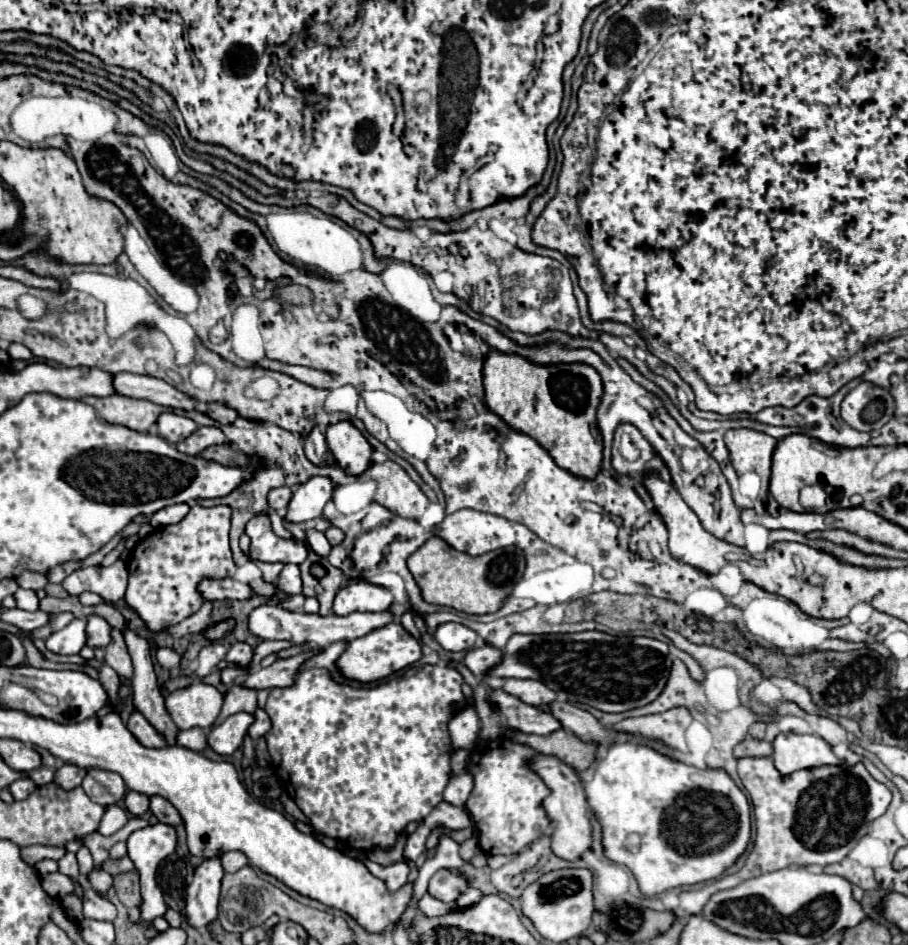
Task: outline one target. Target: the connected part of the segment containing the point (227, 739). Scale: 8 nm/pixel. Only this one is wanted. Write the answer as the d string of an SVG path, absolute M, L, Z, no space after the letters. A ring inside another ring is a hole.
M247 712L229 716L223 724L219 724L217 728L211 728L211 732L207 734L207 744L221 756L233 754L243 744L243 738L249 726L253 724L253 720L255 716Z

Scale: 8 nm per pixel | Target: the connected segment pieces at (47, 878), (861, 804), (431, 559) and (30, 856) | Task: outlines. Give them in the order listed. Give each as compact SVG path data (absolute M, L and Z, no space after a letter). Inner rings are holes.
M55 872L55 874L45 874L41 878L41 884L43 884L43 890L53 896L53 898L63 898L67 894L71 894L75 890L75 882L73 878L61 874L61 872Z
M739 758L737 770L753 804L757 830L753 850L739 872L723 876L697 892L681 892L675 922L683 922L689 914L699 914L715 892L735 888L743 880L765 872L787 866L827 866L841 862L869 832L869 824L885 814L891 802L891 790L877 782L861 762L855 766L817 766L783 776L771 758Z
M433 536L409 556L407 566L427 602L451 606L467 614L487 614L497 612L509 598L513 586L521 580L525 570L525 554L521 554L515 546L509 546L481 556L469 556L453 550L453 546L449 546L443 538Z
M27 846L21 848L21 856L29 866L35 866L37 862L51 858L51 860L61 860L65 856L65 848L53 848L53 846Z

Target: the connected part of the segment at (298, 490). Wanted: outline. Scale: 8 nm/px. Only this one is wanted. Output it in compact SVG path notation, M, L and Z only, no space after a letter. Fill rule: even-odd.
M315 476L309 482L295 486L295 492L293 492L293 498L289 502L285 520L305 522L305 520L319 518L323 514L325 504L333 496L333 490L335 490L333 480L323 478L323 476Z

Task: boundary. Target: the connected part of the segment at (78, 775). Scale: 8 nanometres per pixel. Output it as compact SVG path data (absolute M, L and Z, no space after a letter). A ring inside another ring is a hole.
M59 764L57 772L55 772L55 784L59 784L65 790L71 790L71 788L81 786L85 774L87 774L87 770L81 770L73 764Z

